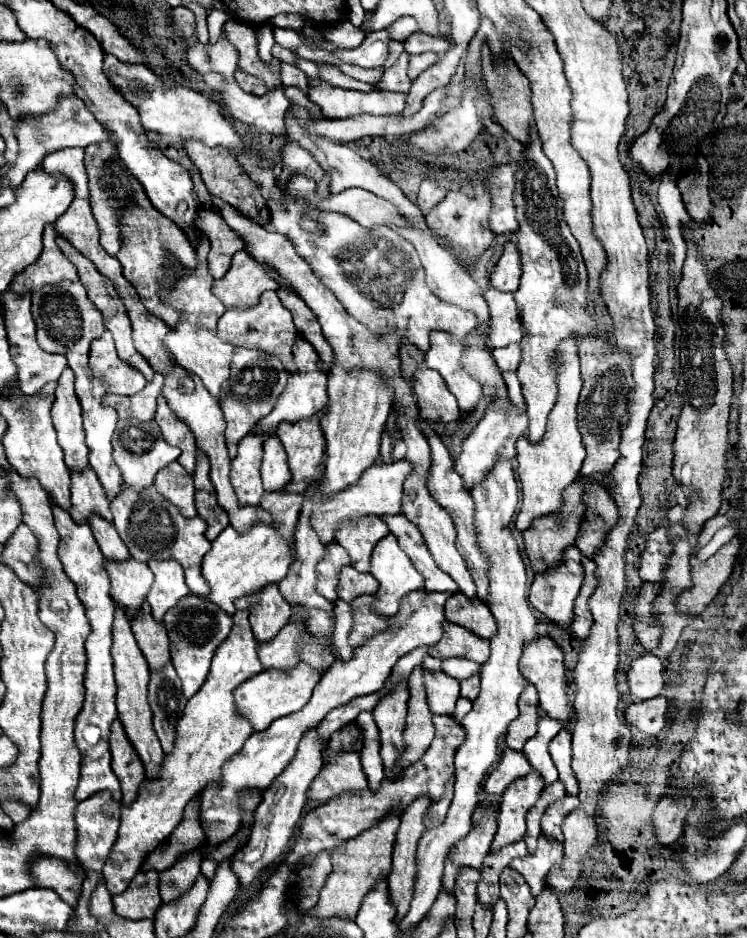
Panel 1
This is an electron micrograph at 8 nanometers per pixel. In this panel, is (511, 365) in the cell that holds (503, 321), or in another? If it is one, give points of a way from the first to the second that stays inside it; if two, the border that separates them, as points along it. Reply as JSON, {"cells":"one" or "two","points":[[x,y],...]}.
{"cells":"two","points":[[495,348],[505,347],[510,343],[519,343]]}

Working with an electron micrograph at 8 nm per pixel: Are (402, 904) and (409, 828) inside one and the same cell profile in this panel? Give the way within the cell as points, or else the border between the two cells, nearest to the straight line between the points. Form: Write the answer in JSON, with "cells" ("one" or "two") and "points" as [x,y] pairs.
{"cells":"one","points":[[407,875]]}

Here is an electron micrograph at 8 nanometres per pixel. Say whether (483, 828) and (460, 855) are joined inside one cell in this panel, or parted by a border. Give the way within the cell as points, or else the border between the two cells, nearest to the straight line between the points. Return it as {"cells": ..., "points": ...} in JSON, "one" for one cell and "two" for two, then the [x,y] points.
{"cells":"one","points":[[472,847]]}

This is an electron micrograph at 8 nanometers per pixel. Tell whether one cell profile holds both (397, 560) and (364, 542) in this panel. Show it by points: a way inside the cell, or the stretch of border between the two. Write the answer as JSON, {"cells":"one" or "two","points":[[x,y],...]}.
{"cells":"two","points":[[370,572],[372,553],[374,547],[376,546],[376,543],[379,543],[384,537],[386,537],[386,535],[388,535],[388,533],[390,533]]}

